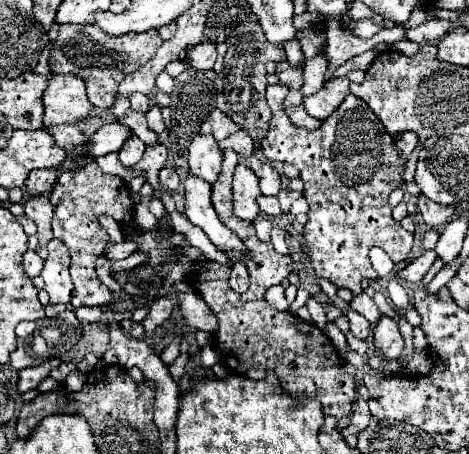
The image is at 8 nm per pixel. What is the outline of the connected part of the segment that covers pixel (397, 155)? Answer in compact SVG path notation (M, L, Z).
M284 84L268 86L266 88L266 100L272 110L270 126L266 136L260 142L260 150L264 158L278 160L278 162L290 162L300 170L300 178L304 182L304 198L310 204L308 210L308 222L304 226L304 244L308 248L312 266L316 270L318 278L326 278L338 288L348 288L354 296L362 292L364 280L378 278L376 270L370 264L368 250L372 246L380 246L394 262L404 262L414 246L414 234L404 230L400 222L392 218L392 210L388 206L388 196L392 190L402 186L402 172L404 164L410 156L410 152L418 144L418 136L414 132L404 132L398 136L390 136L382 122L374 116L374 112L362 102L358 96L350 94L334 114L330 114L324 124L318 130L304 130L290 122L290 118L284 112L284 98L288 94L288 88Z

